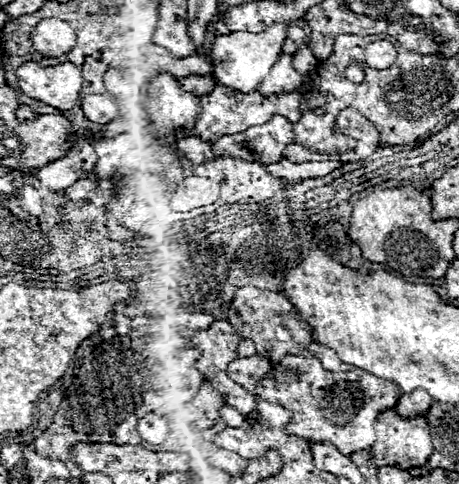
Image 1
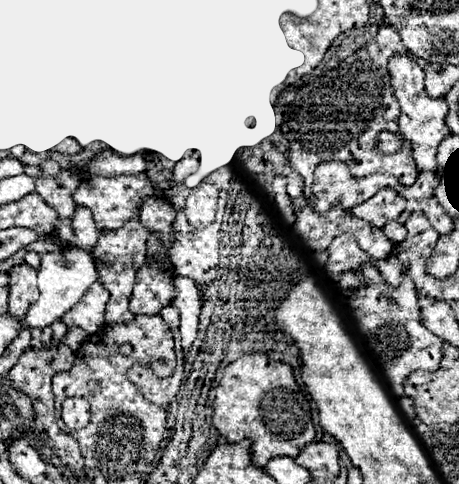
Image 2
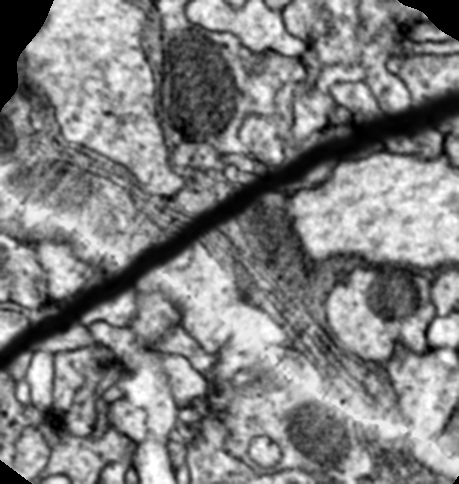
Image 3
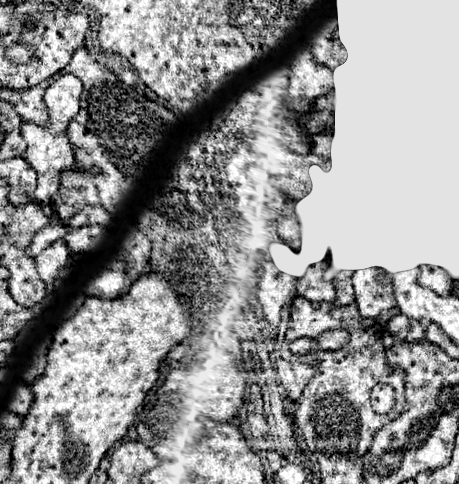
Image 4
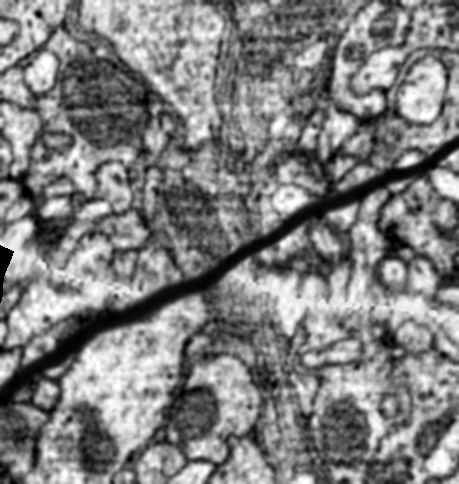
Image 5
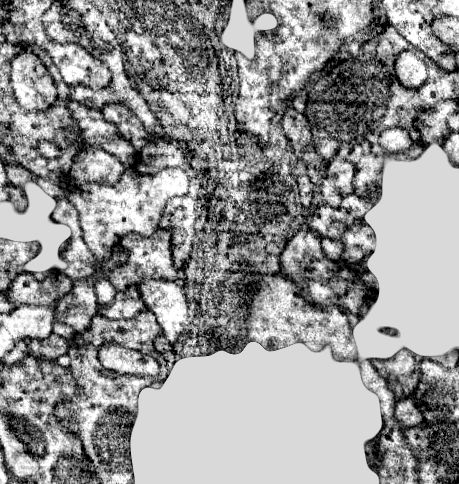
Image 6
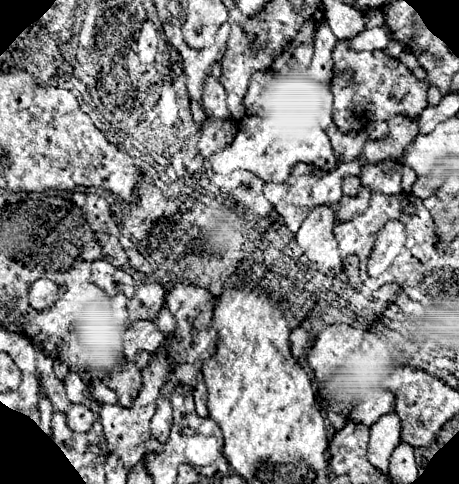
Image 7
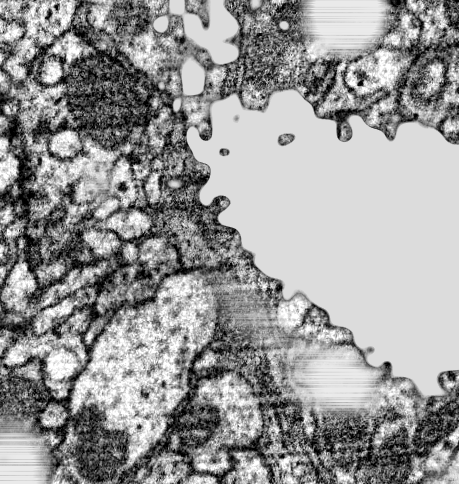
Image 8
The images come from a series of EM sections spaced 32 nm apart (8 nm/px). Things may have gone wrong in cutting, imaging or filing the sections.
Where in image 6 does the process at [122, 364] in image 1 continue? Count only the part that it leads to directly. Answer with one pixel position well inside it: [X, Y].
[354, 101]

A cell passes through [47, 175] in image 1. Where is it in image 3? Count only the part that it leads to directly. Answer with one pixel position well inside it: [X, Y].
[66, 276]

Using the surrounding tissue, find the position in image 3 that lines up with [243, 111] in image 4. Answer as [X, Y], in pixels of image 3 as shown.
[128, 242]

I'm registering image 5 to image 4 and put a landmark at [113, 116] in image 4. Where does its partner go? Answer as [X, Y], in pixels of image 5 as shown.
[84, 88]

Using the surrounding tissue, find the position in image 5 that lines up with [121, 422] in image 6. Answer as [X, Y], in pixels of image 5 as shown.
[339, 413]

